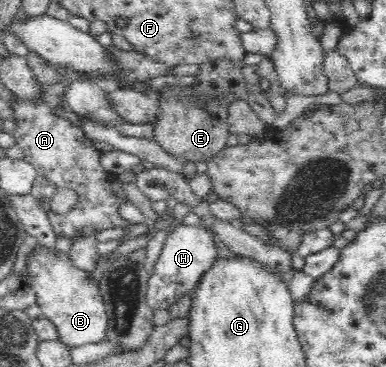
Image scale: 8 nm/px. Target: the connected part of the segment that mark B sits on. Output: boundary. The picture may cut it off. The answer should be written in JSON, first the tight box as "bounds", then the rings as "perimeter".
{"bounds":[27,245,108,346],"perimeter":[[[38,245],[28,254],[27,271],[28,283],[34,289],[37,304],[42,309],[41,317],[50,320],[56,331],[58,331],[59,341],[66,346],[84,346],[102,342],[106,339],[108,332],[108,315],[106,315],[106,305],[100,294],[99,283],[90,281],[90,272],[76,268],[70,261],[70,255],[58,252],[56,248],[48,249]]]}

